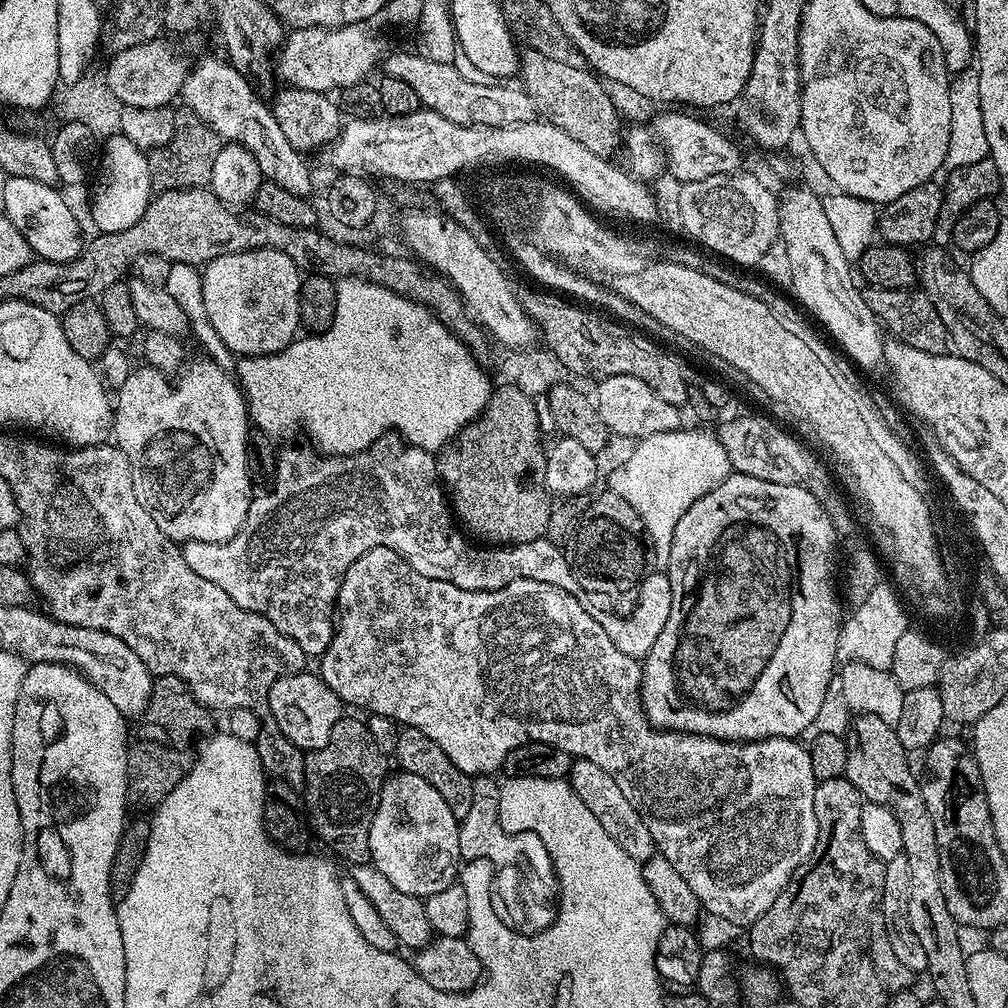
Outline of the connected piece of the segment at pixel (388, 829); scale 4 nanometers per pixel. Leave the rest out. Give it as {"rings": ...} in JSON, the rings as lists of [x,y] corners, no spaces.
{"rings":[[[400,770],[385,779],[380,791],[380,801],[370,826],[368,855],[371,863],[402,894],[427,898],[446,890],[446,886],[457,883],[461,867],[458,834],[460,825],[450,814],[450,806],[418,774]]]}

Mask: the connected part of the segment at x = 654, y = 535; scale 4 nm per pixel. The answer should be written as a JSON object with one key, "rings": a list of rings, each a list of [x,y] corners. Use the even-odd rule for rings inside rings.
{"rings":[[[687,428],[666,431],[645,436],[632,448],[624,462],[611,470],[607,487],[638,511],[651,549],[653,546],[656,550],[656,560],[660,563],[657,565],[667,566],[670,562],[674,529],[679,519],[698,498],[716,489],[731,475],[731,464],[719,437],[713,431],[710,433]]]}

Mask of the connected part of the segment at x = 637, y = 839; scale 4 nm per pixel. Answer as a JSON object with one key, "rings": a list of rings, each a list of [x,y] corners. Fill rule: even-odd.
{"rings":[[[583,758],[573,759],[572,769],[566,778],[572,785],[574,794],[582,798],[582,803],[590,809],[590,814],[598,818],[598,823],[606,829],[606,834],[630,854],[630,858],[641,862],[649,860],[651,856],[657,855],[654,838],[650,838],[650,830],[646,830],[646,822],[642,822],[642,814],[634,806],[630,806],[630,798],[622,794],[622,789],[614,783],[614,778],[602,770],[602,766]]]}

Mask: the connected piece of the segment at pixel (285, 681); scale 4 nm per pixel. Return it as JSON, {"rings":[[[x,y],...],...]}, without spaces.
{"rings":[[[305,670],[280,676],[268,691],[268,709],[278,722],[278,730],[290,738],[294,746],[305,750],[321,748],[330,742],[330,730],[342,719],[342,701],[326,686],[315,671]]]}

